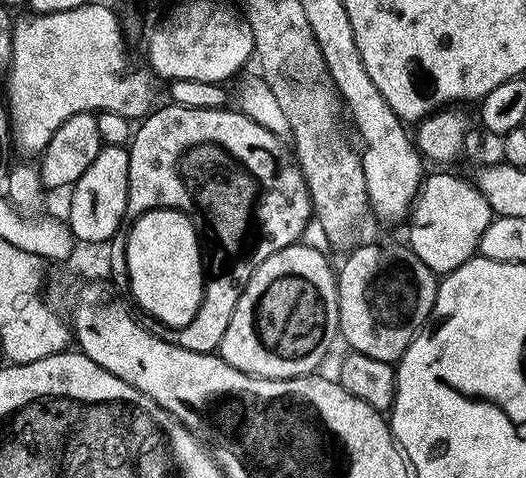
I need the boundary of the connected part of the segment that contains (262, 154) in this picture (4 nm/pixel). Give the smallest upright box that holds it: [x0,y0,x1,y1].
[123,102,312,353]

